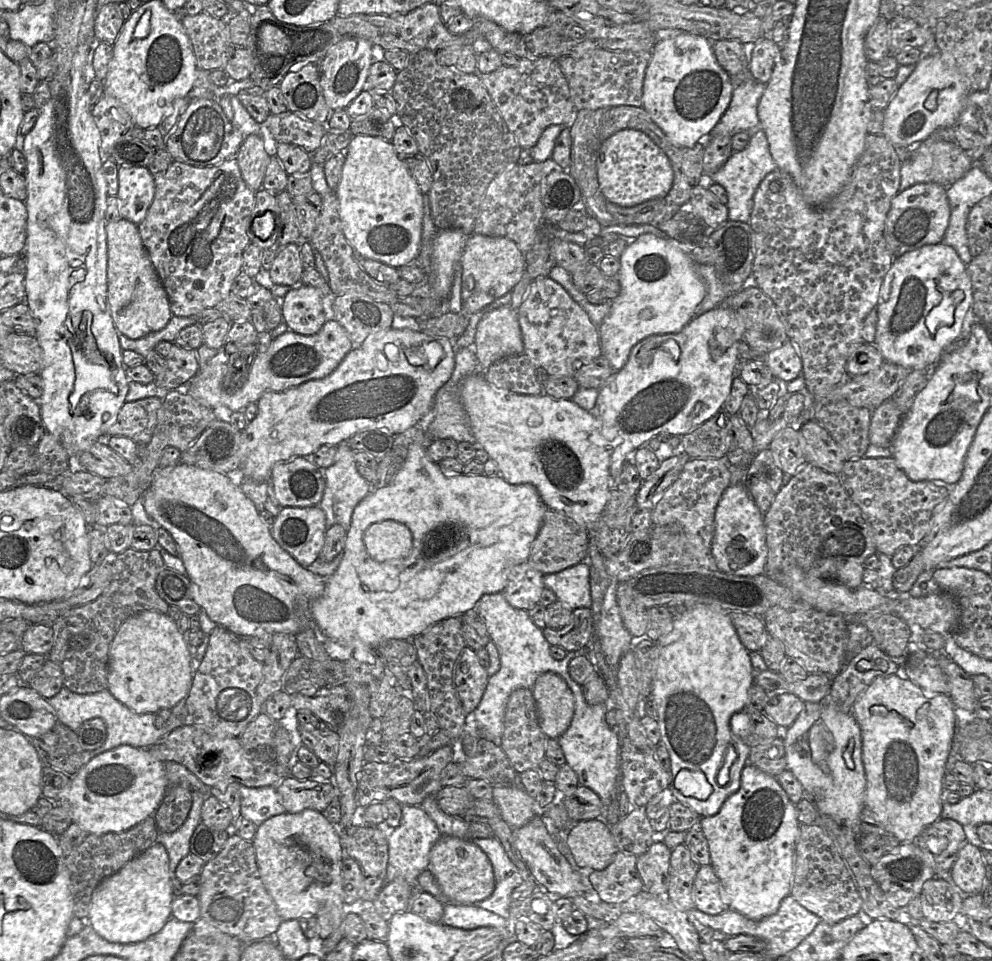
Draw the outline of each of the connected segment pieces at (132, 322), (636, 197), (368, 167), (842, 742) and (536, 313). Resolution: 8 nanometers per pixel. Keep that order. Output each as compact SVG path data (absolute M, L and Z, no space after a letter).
M119 218L106 224L108 298L116 329L130 339L162 330L172 317L167 292L143 245L138 225Z
M621 130L600 145L597 176L605 199L621 207L665 198L673 185L674 171L667 155L642 131Z
M367 135L353 136L346 150L341 180L334 192L339 202L341 230L356 253L396 269L418 256L422 234L423 194L391 141Z
M805 702L805 706L801 711L801 713L799 714L799 716L786 730L783 730L780 736L783 738L783 742L784 742L787 770L791 771L793 775L796 777L796 779L800 782L800 784L803 787L803 790L805 791L805 796L812 801L818 813L827 815L832 819L834 819L836 822L840 823L841 825L851 829L852 831L856 831L859 837L860 834L858 832L858 826L860 821L860 815L864 809L866 776L865 776L864 765L862 761L861 730L853 715L851 713L843 713L837 710L833 706L826 706L824 702L820 702L820 703Z
M548 276L532 280L529 291L517 309L524 354L540 372L549 377L573 377L574 363L602 356L598 327L567 291Z

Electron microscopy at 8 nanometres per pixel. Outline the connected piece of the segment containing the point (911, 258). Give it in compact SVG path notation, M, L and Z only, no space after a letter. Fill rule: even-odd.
M941 243L924 245L894 258L879 292L878 321L874 344L884 361L909 370L932 369L941 359L944 349L960 337L968 337L972 325L972 287L967 265L957 252Z

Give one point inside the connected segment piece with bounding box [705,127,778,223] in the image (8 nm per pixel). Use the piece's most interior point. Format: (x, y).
(741, 175)

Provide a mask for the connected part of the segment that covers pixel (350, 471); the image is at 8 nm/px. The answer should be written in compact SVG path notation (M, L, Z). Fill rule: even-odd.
M347 442L339 444L335 462L323 470L325 487L319 506L325 513L327 528L340 524L348 531L355 507L371 491L370 483L357 471L358 463L355 460L354 453Z

